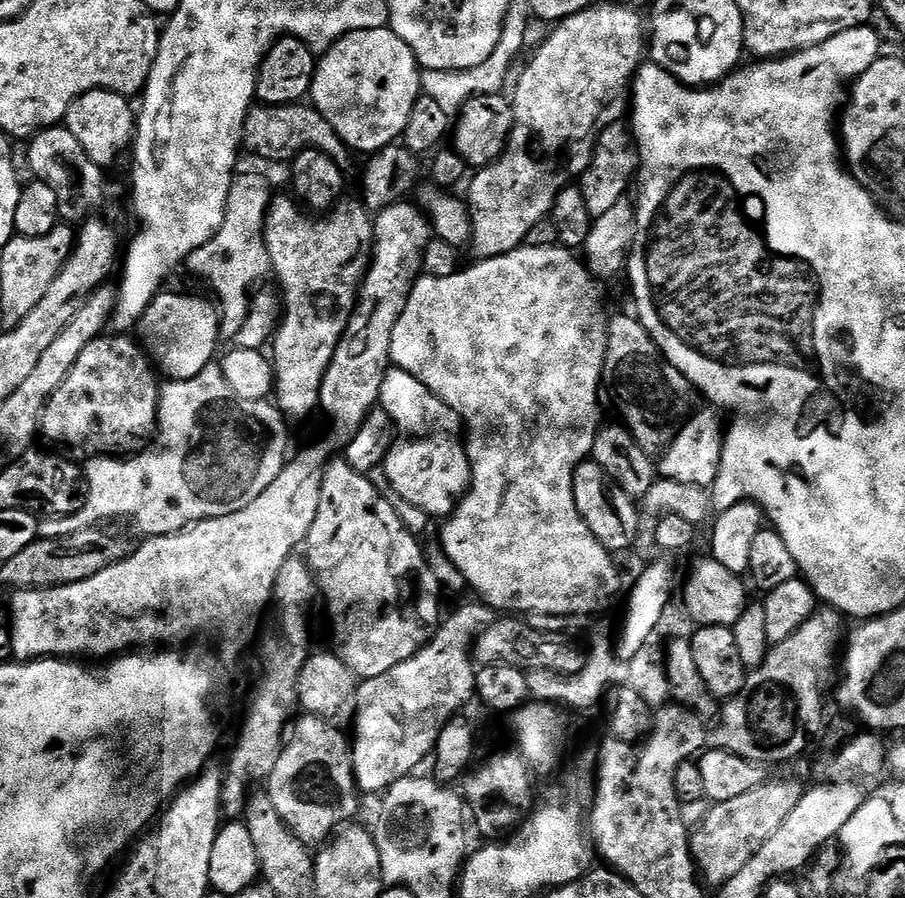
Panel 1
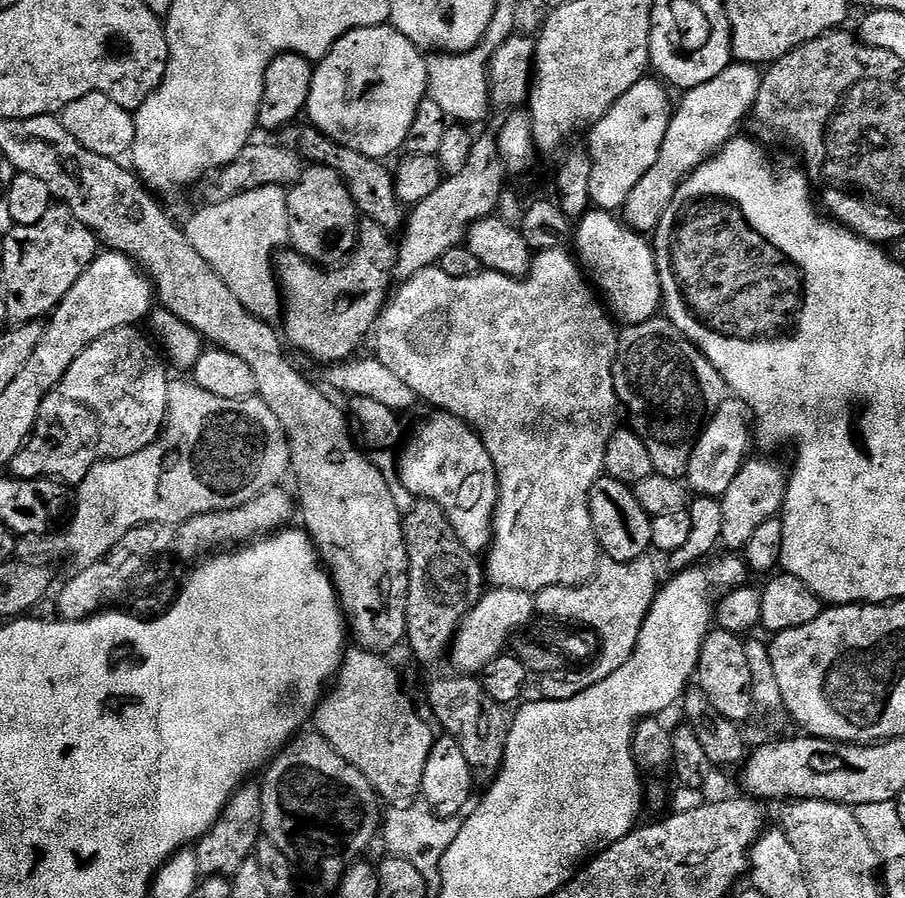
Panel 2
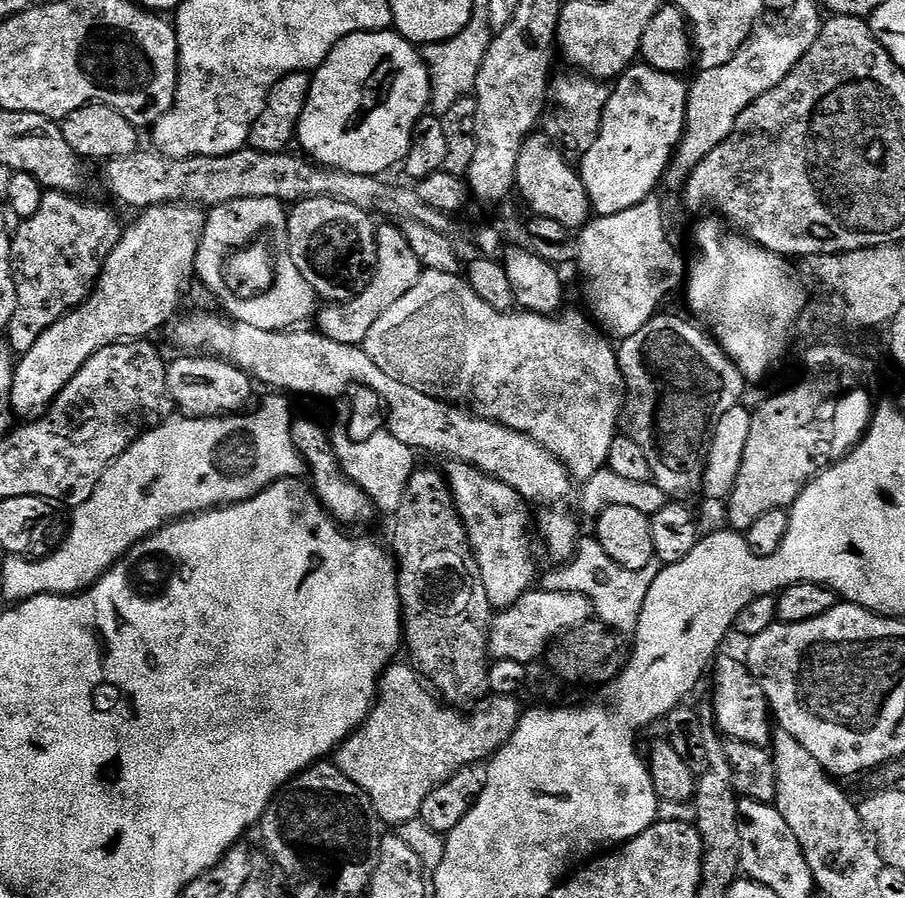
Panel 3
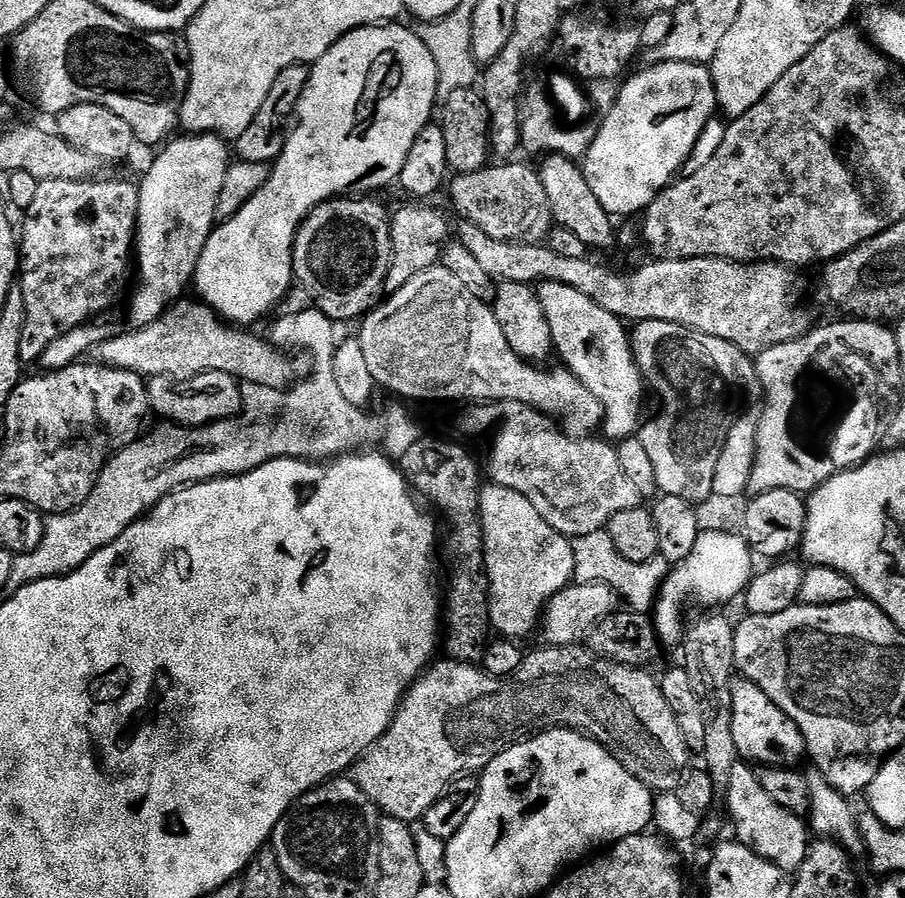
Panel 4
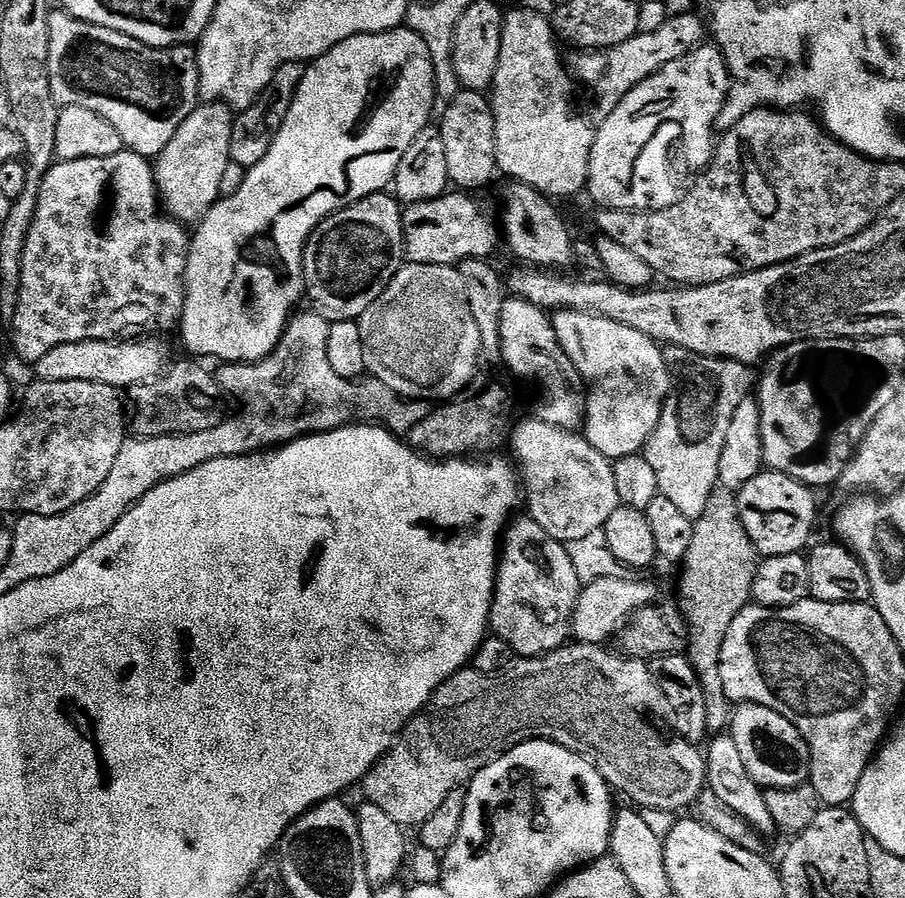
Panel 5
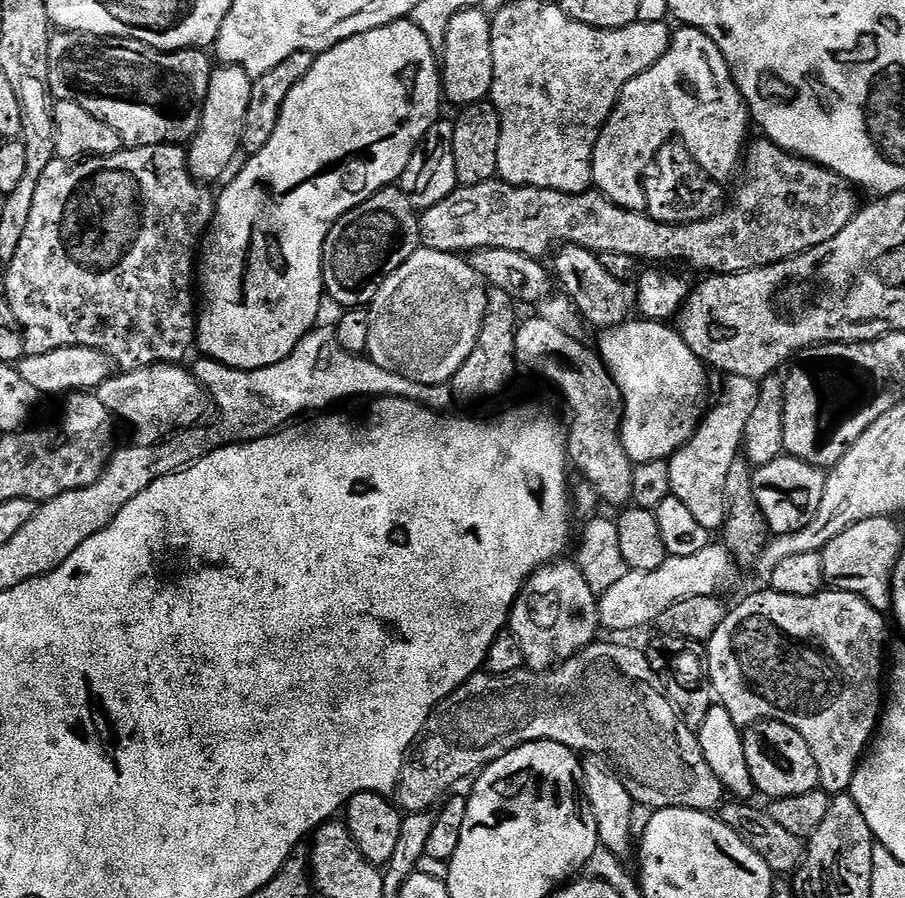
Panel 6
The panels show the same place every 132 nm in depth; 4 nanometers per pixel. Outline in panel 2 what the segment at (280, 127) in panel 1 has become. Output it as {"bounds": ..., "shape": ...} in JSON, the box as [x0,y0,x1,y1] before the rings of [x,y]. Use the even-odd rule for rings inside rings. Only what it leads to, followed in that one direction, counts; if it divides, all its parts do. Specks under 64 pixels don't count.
{"bounds":[283,126,406,234],"shape":[[[289,126],[283,129],[283,147],[296,152],[309,165],[322,164],[325,168],[334,170],[346,182],[346,190],[350,190],[350,198],[354,198],[357,213],[370,222],[378,222],[382,230],[396,234],[406,223],[406,212],[396,198],[396,182],[391,171],[387,172],[381,161],[370,158],[366,154],[358,154],[358,150],[350,150],[338,142],[329,140],[314,127]]]}

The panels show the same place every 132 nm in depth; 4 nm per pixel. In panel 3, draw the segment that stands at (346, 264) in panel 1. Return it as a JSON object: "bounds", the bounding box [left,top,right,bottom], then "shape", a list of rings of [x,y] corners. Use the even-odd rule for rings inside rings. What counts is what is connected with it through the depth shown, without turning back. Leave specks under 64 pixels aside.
{"bounds":[318,222,422,345],"shape":[[[384,222],[376,229],[376,267],[371,279],[352,299],[343,301],[339,306],[324,306],[319,309],[318,330],[326,338],[343,344],[363,345],[374,322],[378,322],[378,318],[382,318],[382,314],[386,314],[386,310],[390,310],[390,306],[394,306],[394,302],[398,302],[398,298],[402,298],[402,294],[409,292],[418,282],[422,271],[418,258],[414,250],[410,250],[410,242],[406,242],[403,229],[397,225],[395,228],[392,224],[395,223]]]}

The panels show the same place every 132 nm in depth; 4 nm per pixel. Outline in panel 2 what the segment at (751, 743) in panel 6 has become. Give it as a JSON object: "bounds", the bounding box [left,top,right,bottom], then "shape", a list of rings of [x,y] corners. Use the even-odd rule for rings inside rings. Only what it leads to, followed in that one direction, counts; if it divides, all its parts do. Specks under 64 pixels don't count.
{"bounds":[695,627,754,726],"shape":[[[719,627],[709,631],[702,642],[695,679],[717,716],[731,720],[737,726],[743,725],[743,720],[751,718],[754,705],[750,686],[750,666],[746,666],[744,640],[741,637]]]}

